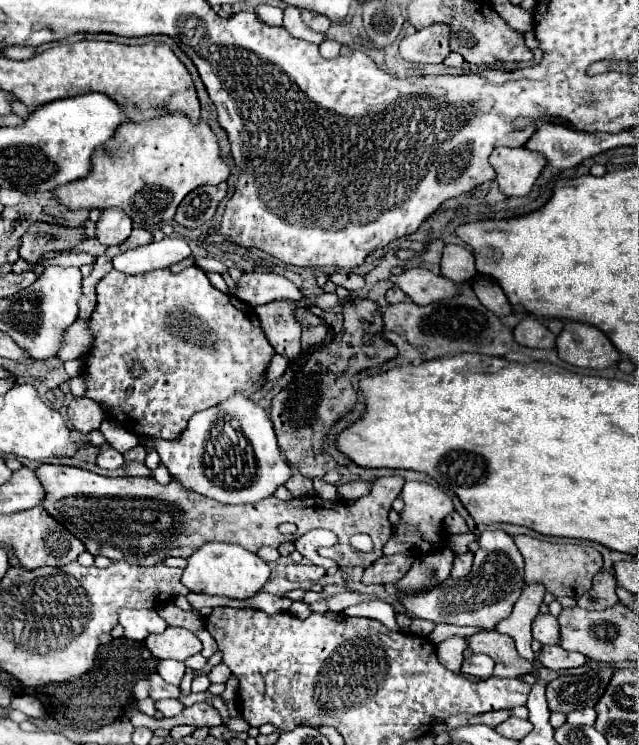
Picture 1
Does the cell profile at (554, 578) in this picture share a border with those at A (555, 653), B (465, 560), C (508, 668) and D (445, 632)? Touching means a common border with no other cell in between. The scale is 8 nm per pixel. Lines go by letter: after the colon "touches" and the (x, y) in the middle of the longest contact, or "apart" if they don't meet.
A: apart
B: apart
C: apart
D: apart

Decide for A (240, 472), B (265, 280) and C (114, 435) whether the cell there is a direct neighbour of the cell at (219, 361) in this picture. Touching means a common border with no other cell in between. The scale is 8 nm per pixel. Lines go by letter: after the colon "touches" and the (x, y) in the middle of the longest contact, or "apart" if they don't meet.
A: touches (194, 414)
B: touches (243, 301)
C: touches (122, 427)

